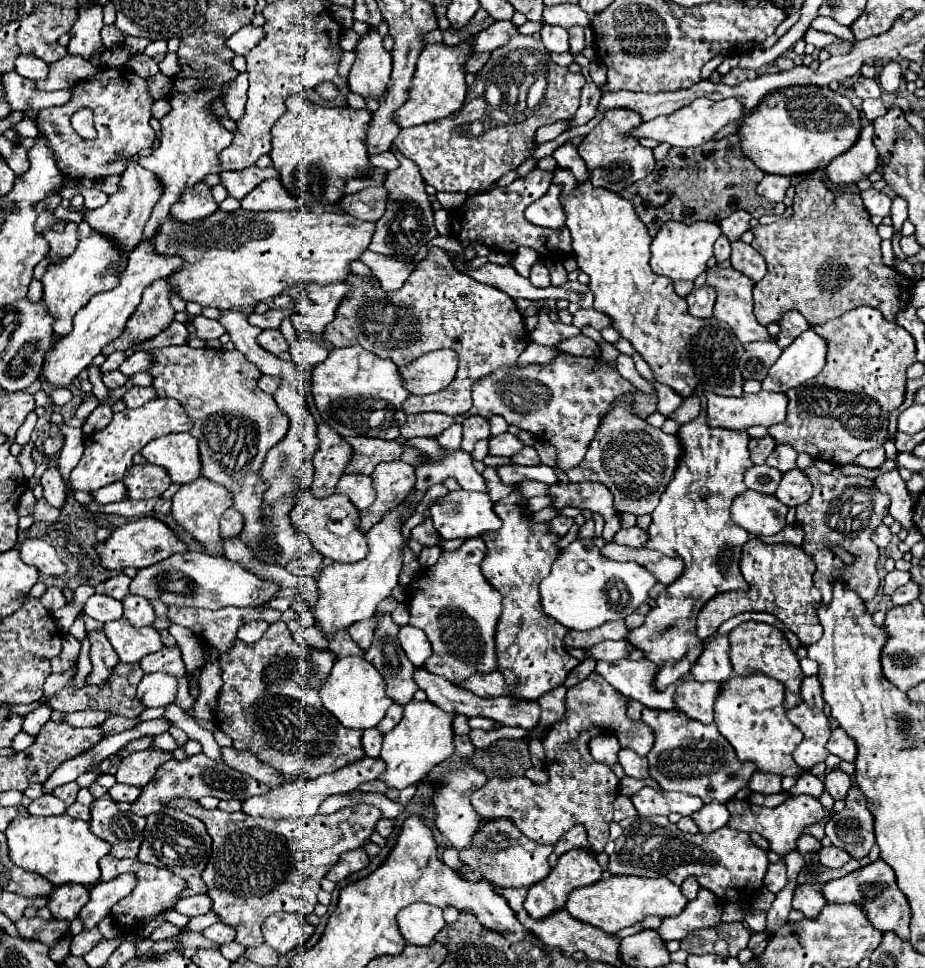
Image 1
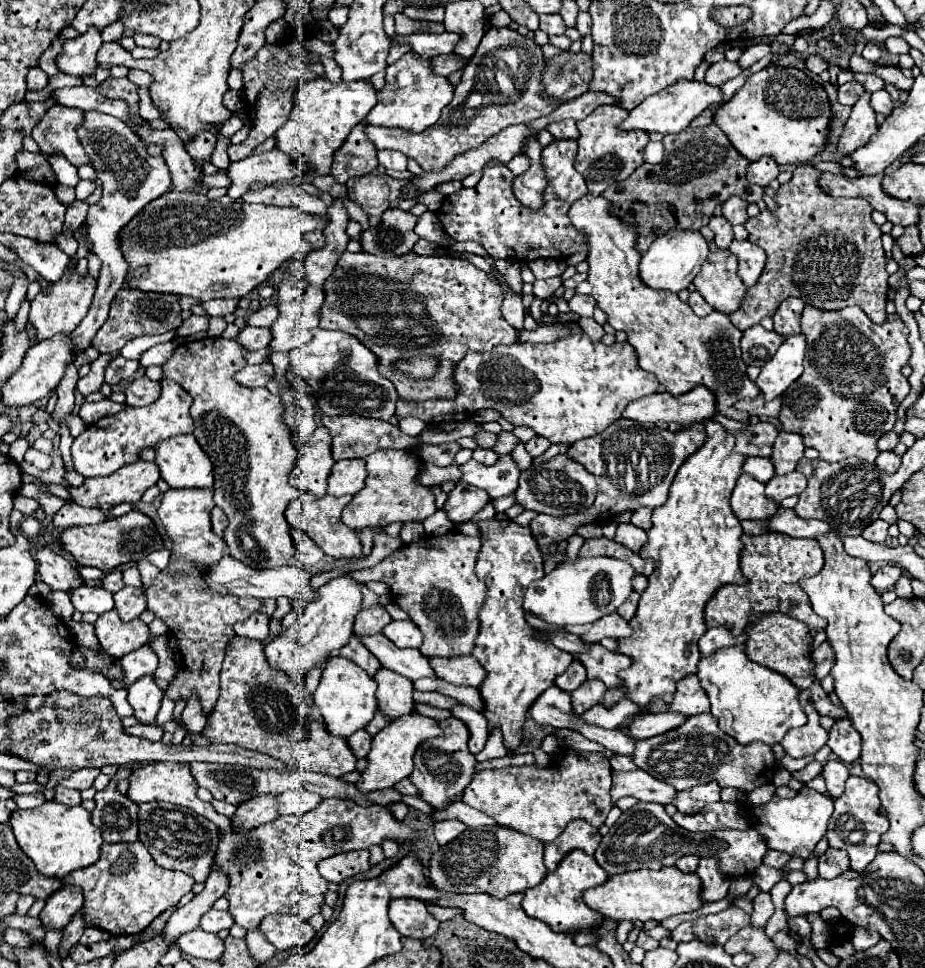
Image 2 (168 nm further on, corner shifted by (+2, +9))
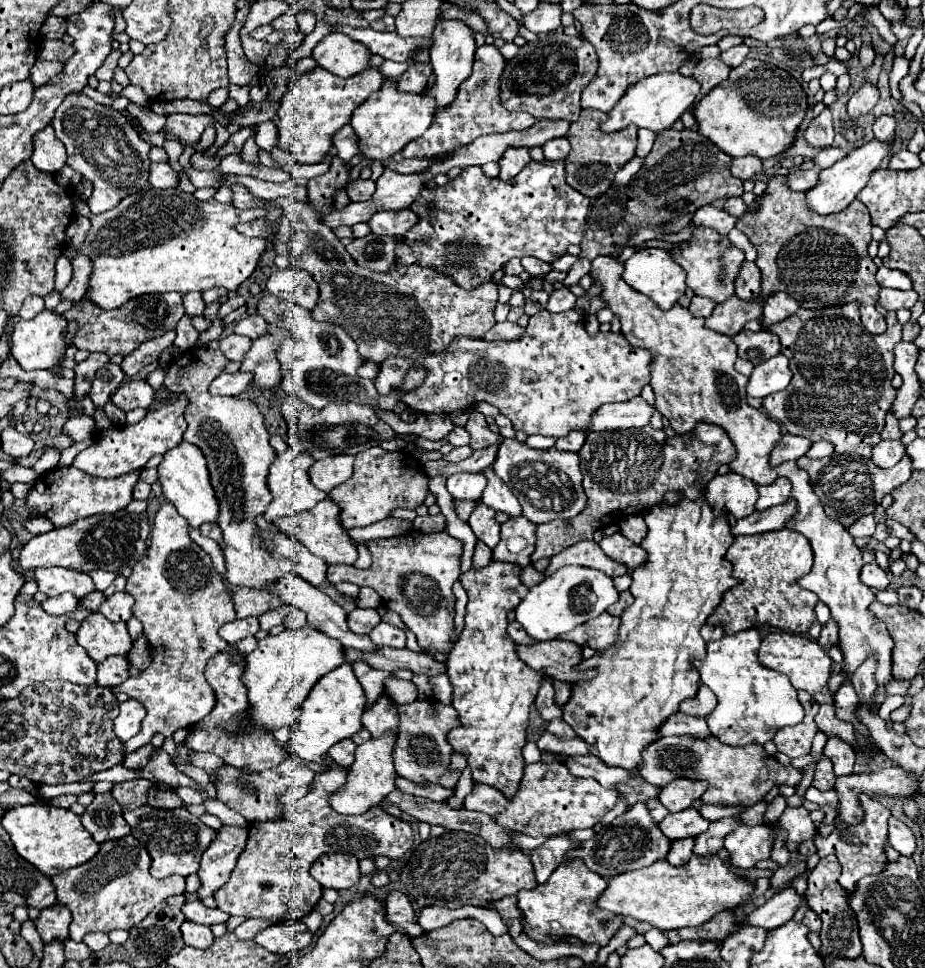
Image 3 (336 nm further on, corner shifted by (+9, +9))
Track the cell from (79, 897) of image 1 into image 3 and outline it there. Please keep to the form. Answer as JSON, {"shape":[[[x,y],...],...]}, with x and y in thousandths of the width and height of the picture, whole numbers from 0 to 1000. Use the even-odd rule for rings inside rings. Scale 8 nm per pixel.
{"shape":[[[59,933],[57,937],[49,937],[42,947],[36,951],[46,974],[55,974],[59,970],[70,972],[75,966],[75,954],[77,954],[77,943],[70,935]]]}

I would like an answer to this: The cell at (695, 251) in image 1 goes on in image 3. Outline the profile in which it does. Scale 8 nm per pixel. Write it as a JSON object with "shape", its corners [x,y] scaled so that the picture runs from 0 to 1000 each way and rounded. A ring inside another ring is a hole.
{"shape":[[[710,255],[689,259],[684,265],[676,270],[676,280],[674,280],[676,292],[682,294],[686,301],[699,305],[712,319],[725,319],[728,313],[741,303],[743,299],[741,284],[743,282],[736,278],[734,272],[730,272],[725,261],[721,257],[710,257]]]}

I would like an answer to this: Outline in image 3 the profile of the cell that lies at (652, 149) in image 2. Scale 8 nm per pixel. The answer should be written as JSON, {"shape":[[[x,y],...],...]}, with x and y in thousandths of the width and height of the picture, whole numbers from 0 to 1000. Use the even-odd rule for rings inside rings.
{"shape":[[[684,162],[669,179],[667,179],[667,183],[665,183],[665,193],[671,193],[671,191],[678,191],[680,187],[682,187],[682,183],[693,175],[693,170],[695,170],[695,164],[693,162]]]}

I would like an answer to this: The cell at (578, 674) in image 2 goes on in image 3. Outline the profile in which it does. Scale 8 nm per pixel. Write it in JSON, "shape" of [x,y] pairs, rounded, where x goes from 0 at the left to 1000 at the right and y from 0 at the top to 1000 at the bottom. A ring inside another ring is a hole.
{"shape":[[[598,701],[598,710],[600,710],[600,722],[602,722],[602,728],[611,728],[611,726],[615,724],[615,718],[617,718],[617,706],[600,704],[600,701]]]}

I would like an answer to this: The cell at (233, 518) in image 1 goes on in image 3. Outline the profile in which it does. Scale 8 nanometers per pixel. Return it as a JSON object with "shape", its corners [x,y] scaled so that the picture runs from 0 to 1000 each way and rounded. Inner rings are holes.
{"shape":[[[219,540],[219,542],[215,544],[215,549],[217,549],[217,553],[228,555],[228,557],[232,557],[235,561],[241,561],[241,553],[239,553],[239,546],[237,546],[235,540]]]}

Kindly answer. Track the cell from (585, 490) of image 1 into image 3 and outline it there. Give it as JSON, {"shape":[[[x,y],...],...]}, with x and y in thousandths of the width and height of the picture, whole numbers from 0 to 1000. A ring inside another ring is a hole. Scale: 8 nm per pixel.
{"shape":[[[544,454],[533,485],[561,515],[565,534],[570,534],[576,540],[594,540],[598,536],[619,536],[635,522],[635,513],[628,501],[628,485],[624,468],[602,464],[581,466],[568,462],[559,454]]]}

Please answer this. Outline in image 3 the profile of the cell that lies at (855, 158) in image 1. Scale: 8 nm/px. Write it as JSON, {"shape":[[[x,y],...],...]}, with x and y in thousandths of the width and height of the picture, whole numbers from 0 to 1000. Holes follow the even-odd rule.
{"shape":[[[933,88],[916,106],[916,125],[926,127],[929,121],[937,119],[950,102],[950,94],[944,88]]]}

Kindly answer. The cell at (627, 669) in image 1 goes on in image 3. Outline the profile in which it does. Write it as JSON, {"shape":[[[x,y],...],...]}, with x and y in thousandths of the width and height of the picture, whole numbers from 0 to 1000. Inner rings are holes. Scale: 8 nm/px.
{"shape":[[[598,660],[598,662],[585,662],[572,668],[559,668],[561,679],[576,691],[589,693],[591,699],[596,701],[606,701],[606,704],[635,704],[645,697],[645,691],[635,691],[635,693],[624,693],[624,687],[630,683],[628,677],[630,668]]]}

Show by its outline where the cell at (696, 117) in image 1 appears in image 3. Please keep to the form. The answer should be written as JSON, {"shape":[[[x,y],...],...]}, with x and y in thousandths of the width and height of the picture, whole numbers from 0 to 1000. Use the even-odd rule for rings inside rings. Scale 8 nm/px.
{"shape":[[[710,75],[697,84],[691,84],[691,88],[684,88],[684,92],[680,92],[680,96],[676,96],[676,100],[671,100],[671,104],[663,111],[658,123],[650,127],[650,133],[654,137],[663,137],[680,129],[689,129],[715,137],[730,129],[730,125],[751,106],[756,96],[758,88],[749,80],[741,80],[736,75]]]}

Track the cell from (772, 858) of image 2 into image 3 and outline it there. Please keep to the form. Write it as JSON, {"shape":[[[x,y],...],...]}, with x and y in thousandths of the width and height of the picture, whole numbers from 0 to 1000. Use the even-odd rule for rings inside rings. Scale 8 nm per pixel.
{"shape":[[[840,867],[836,873],[836,879],[834,879],[834,889],[838,889],[842,896],[849,896],[853,892],[853,883],[855,881],[849,877],[849,871]]]}

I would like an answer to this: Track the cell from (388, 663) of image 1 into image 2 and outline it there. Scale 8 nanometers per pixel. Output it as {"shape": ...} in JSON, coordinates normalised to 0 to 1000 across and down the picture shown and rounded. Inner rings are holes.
{"shape":[[[415,689],[406,695],[404,701],[409,706],[406,722],[411,728],[411,737],[419,745],[428,745],[428,743],[437,741],[437,737],[445,735],[445,730],[448,730],[445,704],[441,704],[439,699],[432,699],[430,695],[424,695]]]}

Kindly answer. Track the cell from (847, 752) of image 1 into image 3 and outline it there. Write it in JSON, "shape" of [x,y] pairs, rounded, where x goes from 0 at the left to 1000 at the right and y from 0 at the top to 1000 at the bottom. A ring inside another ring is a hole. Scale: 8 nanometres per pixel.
{"shape":[[[896,761],[896,765],[892,768],[892,774],[890,774],[890,780],[901,786],[903,801],[920,801],[922,799],[924,776],[918,768],[909,765],[907,761]]]}

